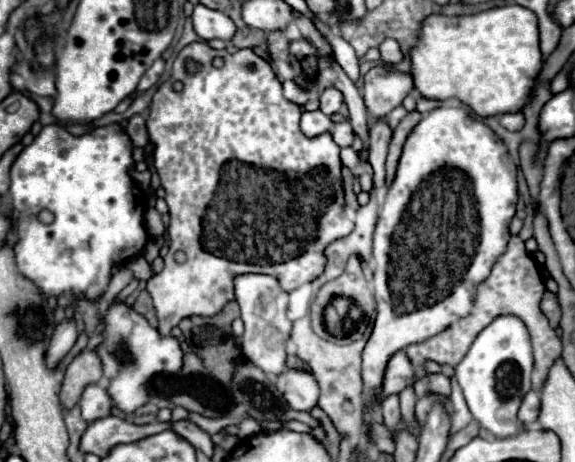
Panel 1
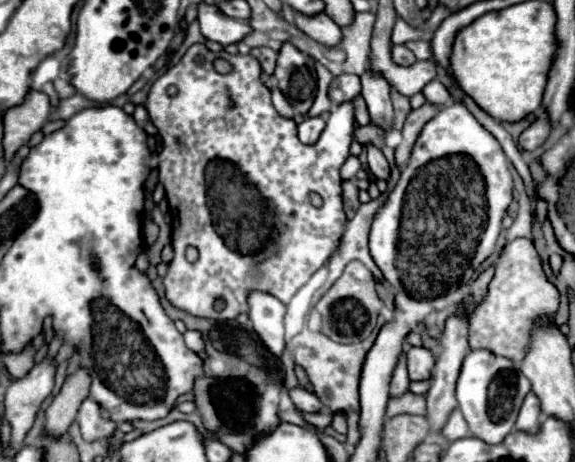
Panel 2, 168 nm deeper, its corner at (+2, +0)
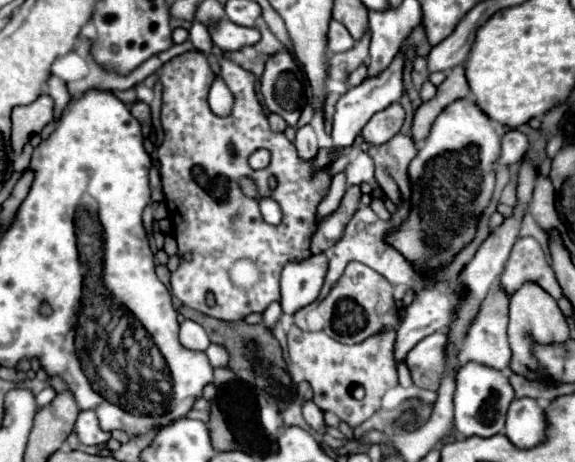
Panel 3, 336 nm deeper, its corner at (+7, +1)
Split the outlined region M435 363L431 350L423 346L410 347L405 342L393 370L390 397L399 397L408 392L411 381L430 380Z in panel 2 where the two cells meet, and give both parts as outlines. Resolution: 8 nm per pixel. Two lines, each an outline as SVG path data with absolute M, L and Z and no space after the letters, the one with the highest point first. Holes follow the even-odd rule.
M404 343L399 359L396 361L395 370L393 370L392 380L390 383L390 397L399 397L409 391L410 382L408 375L407 351L410 345Z
M409 347L407 351L408 375L412 381L427 381L432 378L435 358L431 350L421 347Z

